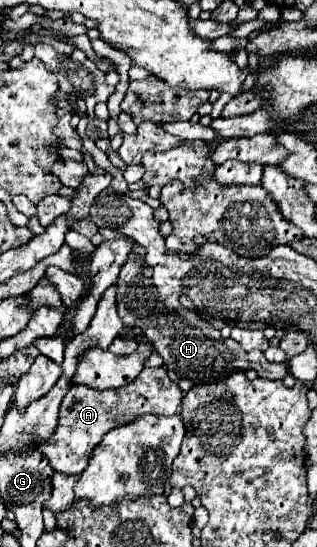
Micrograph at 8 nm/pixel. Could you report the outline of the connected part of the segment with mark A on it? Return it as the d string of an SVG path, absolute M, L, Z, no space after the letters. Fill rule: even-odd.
M145 367L135 379L135 383L123 389L109 389L97 391L85 385L73 385L65 395L59 411L59 427L55 429L55 439L47 443L47 447L39 447L41 455L45 455L51 467L65 475L79 475L93 453L93 449L101 443L105 433L125 423L139 419L141 415L175 415L181 405L181 389L175 381L169 379L163 367L151 369Z

